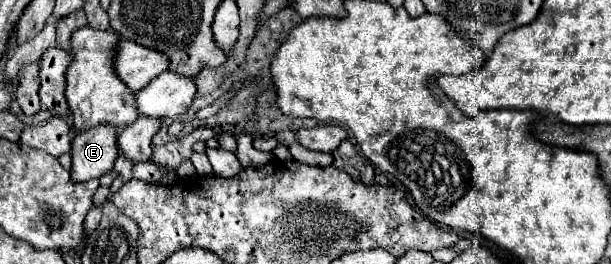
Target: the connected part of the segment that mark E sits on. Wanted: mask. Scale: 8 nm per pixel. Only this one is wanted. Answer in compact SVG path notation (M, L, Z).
M100 124L78 132L72 140L72 182L84 182L110 172L118 152L116 126Z

